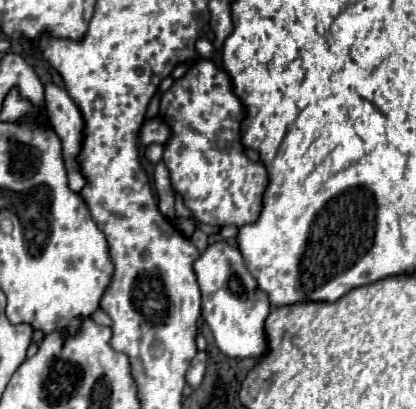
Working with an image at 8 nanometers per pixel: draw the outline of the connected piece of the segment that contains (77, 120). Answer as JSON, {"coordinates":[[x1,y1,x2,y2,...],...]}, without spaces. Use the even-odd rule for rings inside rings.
{"coordinates":[[48,83,44,87,46,91,46,113,48,113,48,121,54,127,54,131,58,133,58,137,62,139,62,149,64,149,64,161,66,161,66,169,68,169,68,181,70,181,70,189,74,189,76,193,80,193,82,185,86,183,84,177,78,171,78,163,76,163,76,155,82,149,82,115,78,111,78,107,74,105,74,101,70,99,70,95,66,93,66,89,56,87,54,83]]}

